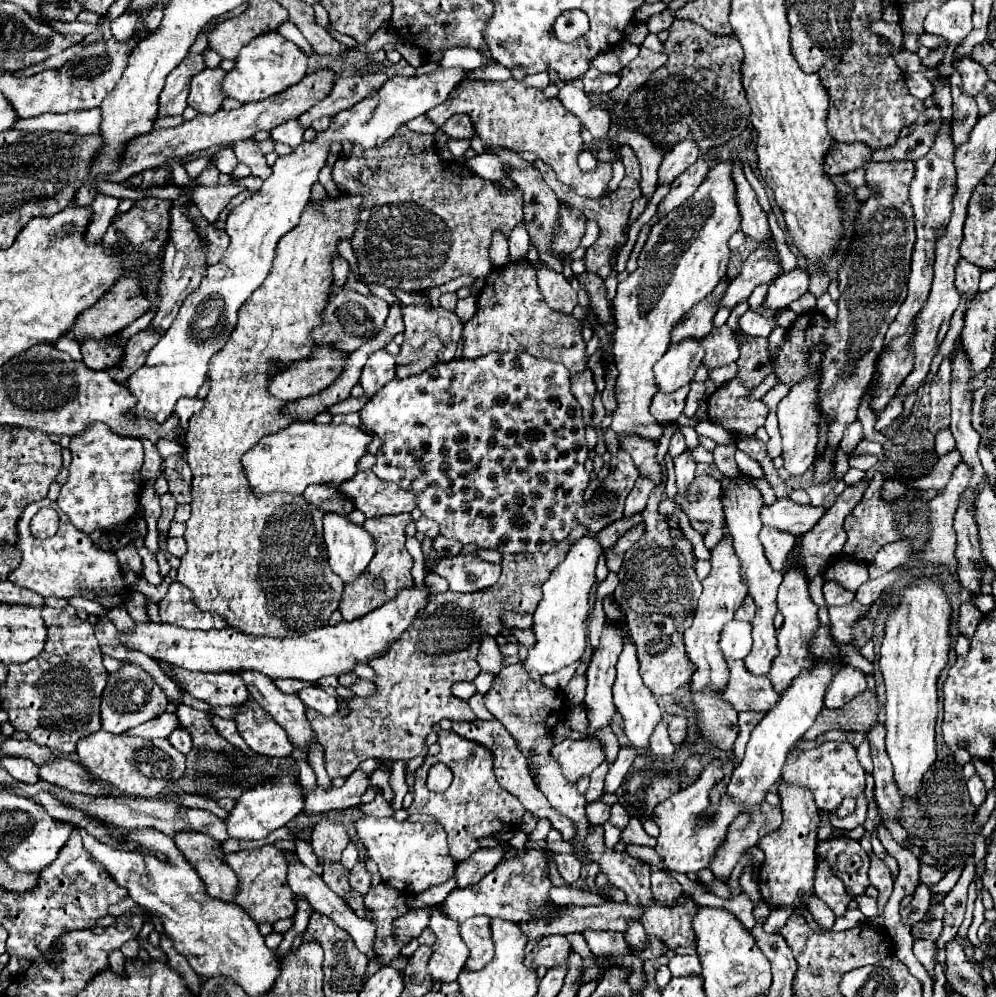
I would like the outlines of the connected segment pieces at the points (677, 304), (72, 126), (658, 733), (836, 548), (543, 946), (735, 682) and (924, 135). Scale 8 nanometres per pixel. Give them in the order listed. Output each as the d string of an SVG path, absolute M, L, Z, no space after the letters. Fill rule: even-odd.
M725 160L725 162L719 162L715 168L709 170L709 174L705 176L705 180L701 182L701 186L697 188L697 192L685 200L685 204L681 204L681 208L675 208L673 212L669 212L665 218L661 218L649 232L649 238L637 258L637 270L629 274L629 278L625 282L619 282L617 286L617 294L613 298L613 310L615 310L615 324L617 324L617 332L615 332L615 340L613 340L613 356L615 356L615 366L619 370L619 376L617 376L617 384L615 384L615 392L617 392L617 410L613 412L613 422L611 422L611 428L613 432L617 434L637 434L641 438L649 438L649 440L659 440L661 434L663 434L663 426L657 424L657 420L653 420L653 416L649 414L649 404L651 404L651 398L657 394L657 386L655 386L655 380L653 380L653 364L667 352L669 348L669 336L671 336L671 328L675 322L679 322L695 304L699 304L705 296L709 296L715 286L721 282L721 278L725 276L727 272L727 264L729 264L729 258L731 258L731 250L729 250L729 238L739 230L739 224L741 224L741 214L739 214L739 206L737 206L737 196L735 196L735 182L733 182L733 162L731 160Z
M81 110L81 112L65 112L65 114L41 114L35 118L21 118L13 124L15 130L23 132L73 132L73 134L99 134L97 128L101 124L101 110Z
M665 722L657 724L657 728L653 732L653 740L651 740L651 750L655 756L661 756L661 758L673 758L675 756L675 746L669 740Z
M859 480L855 486L847 486L843 490L843 494L837 498L837 502L825 510L823 518L807 532L803 534L803 540L801 540L801 560L805 560L805 564L809 564L809 576L815 578L817 574L821 574L831 562L833 558L837 558L841 554L841 548L843 548L843 542L847 540L847 534L845 534L845 518L849 516L849 512L853 512L853 508L859 504L859 500L863 498L863 492L865 492L865 486L867 486L867 480Z
M545 936L541 938L541 944L535 946L533 950L533 964L535 966L545 966L545 968L555 968L565 962L565 956L569 956L571 944L565 936Z
M729 660L727 664L729 664L731 678L723 696L725 700L729 700L729 704L733 704L737 712L743 710L767 712L777 704L781 694L773 688L769 676L751 674L745 668L743 660Z
M931 106L925 112L921 112L921 116L913 124L909 124L909 128L901 130L901 136L897 138L897 144L893 148L877 150L873 154L873 160L875 162L879 160L913 160L915 162L931 150L937 134L941 132L941 126L943 126L941 110L937 106Z

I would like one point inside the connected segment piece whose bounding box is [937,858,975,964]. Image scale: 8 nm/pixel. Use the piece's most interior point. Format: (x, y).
(954, 902)

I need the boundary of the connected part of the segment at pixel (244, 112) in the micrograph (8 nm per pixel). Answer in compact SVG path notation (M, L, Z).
M317 70L313 74L307 74L299 84L283 90L281 94L269 96L265 100L247 102L241 108L231 110L231 112L219 110L211 116L199 114L197 118L183 122L181 126L167 128L167 130L151 130L145 136L137 136L137 140L133 140L133 144L129 144L129 152L125 152L125 162L121 164L121 172L113 172L113 176L109 176L109 182L123 182L123 180L131 178L133 174L139 174L147 168L163 166L167 158L185 158L199 150L209 150L215 146L227 146L231 142L253 138L253 134L259 130L269 132L279 124L295 120L301 112L307 112L313 104L317 104L319 100L323 100L329 94L333 84L335 84L333 72Z

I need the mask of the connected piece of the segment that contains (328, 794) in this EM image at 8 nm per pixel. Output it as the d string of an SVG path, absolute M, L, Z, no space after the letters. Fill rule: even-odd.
M355 770L341 788L315 786L313 790L307 790L305 786L299 786L303 794L303 804L305 804L303 812L305 814L323 814L329 810L355 808L359 806L361 796L367 790L367 786L369 786L369 774L361 770Z

